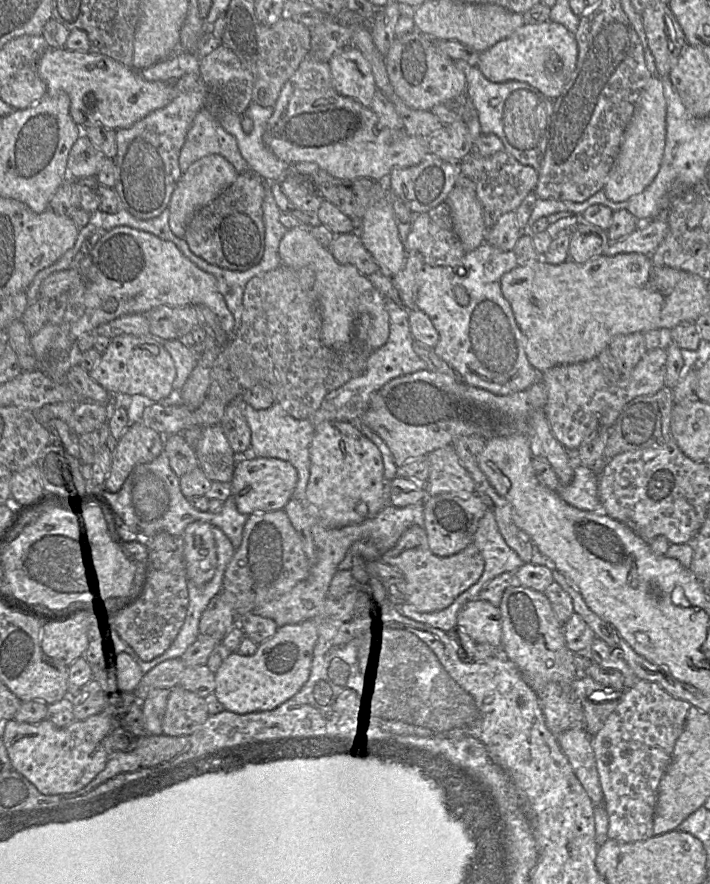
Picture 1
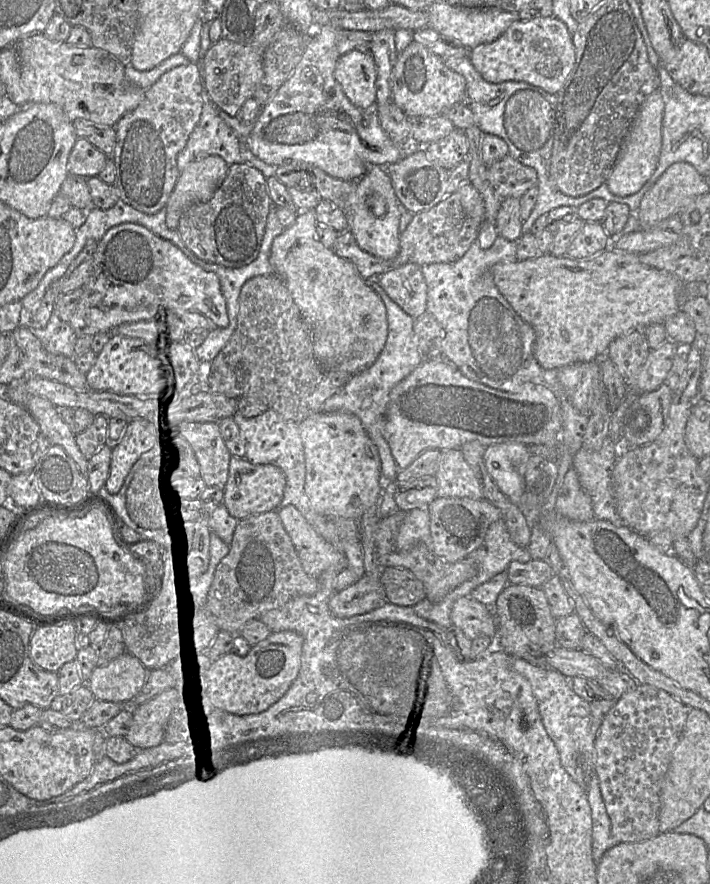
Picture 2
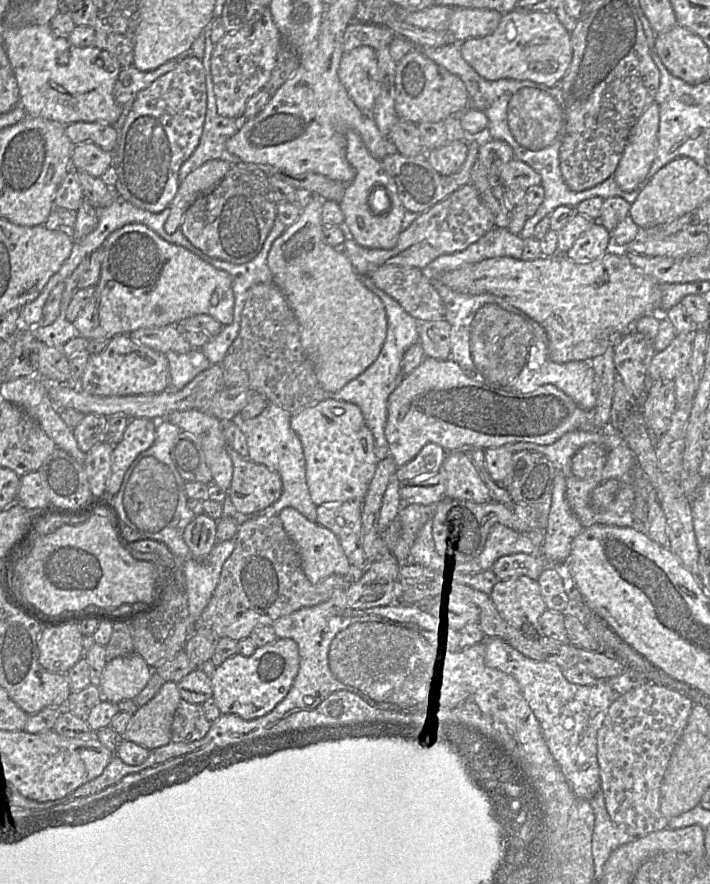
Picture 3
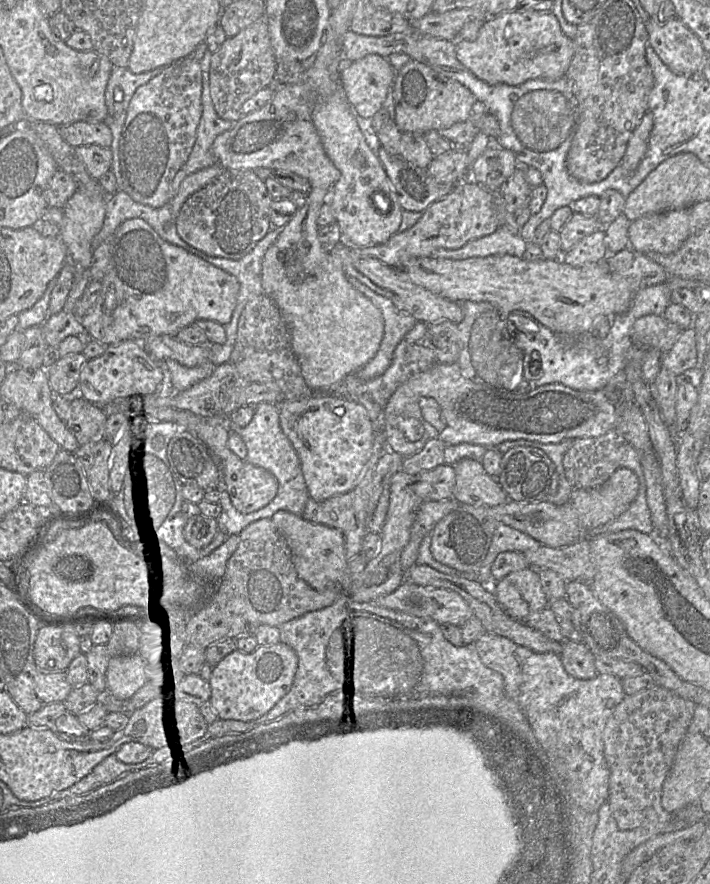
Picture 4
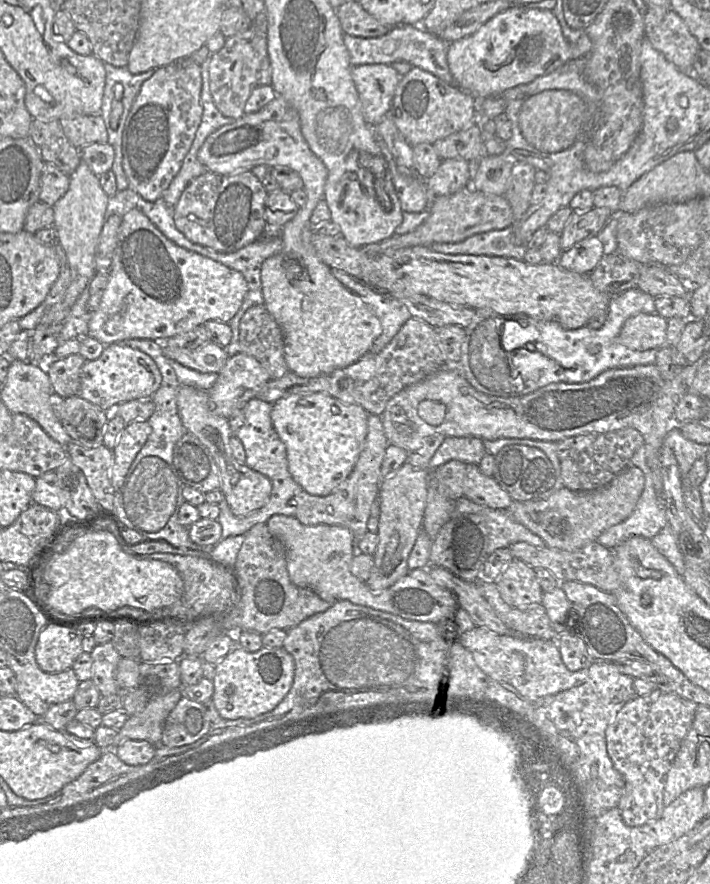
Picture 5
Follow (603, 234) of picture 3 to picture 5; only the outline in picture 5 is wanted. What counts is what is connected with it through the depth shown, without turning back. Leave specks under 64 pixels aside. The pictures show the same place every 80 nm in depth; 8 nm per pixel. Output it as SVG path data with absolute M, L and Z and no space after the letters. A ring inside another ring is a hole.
M596 235L562 251L557 262L565 270L585 275L595 269L603 256L603 245Z

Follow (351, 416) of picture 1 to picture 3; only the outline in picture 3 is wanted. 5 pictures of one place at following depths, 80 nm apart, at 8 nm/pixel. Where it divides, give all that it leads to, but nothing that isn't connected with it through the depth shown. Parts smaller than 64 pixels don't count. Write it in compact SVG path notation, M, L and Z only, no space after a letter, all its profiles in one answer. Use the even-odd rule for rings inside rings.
M360 276L363 284L376 294L383 302L387 314L387 335L378 358L359 376L349 381L338 392L330 395L335 400L356 404L362 411L367 426L370 428L381 456L388 455L388 443L385 437L385 426L390 394L403 380L401 362L405 352L419 342L420 323L387 293L379 289L369 276Z

